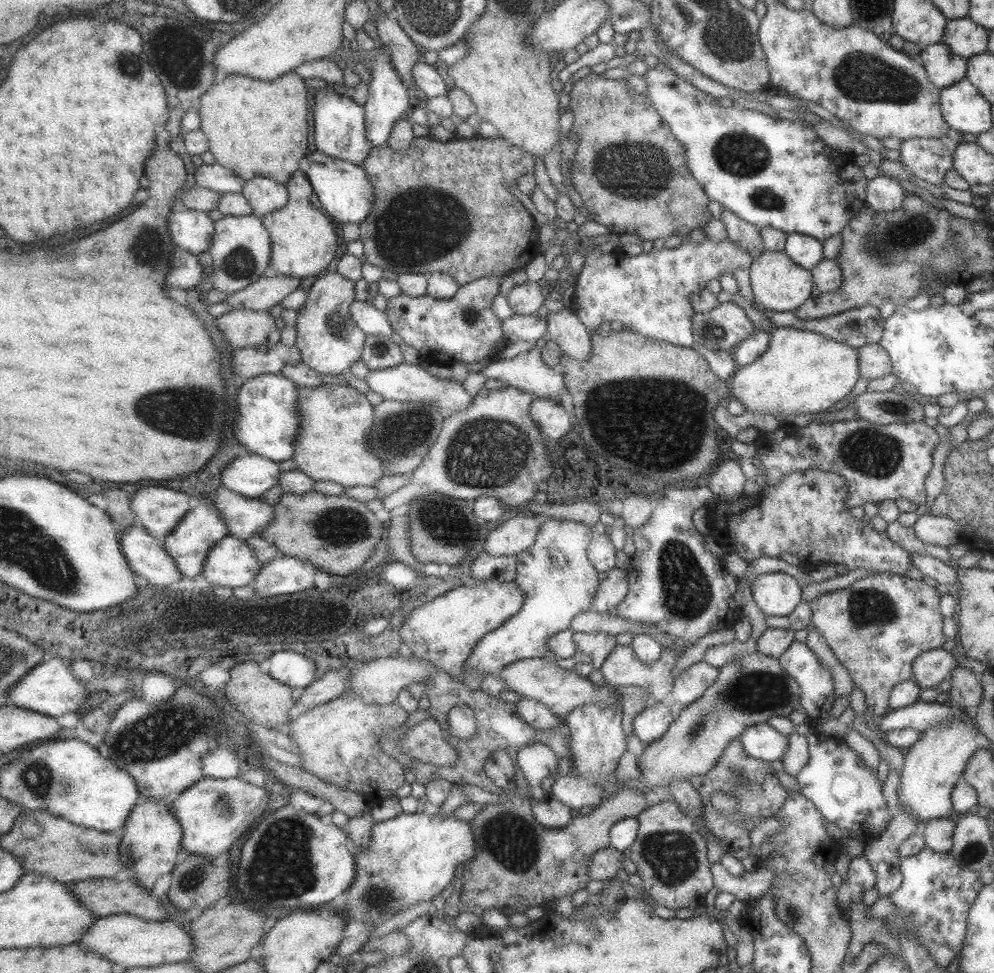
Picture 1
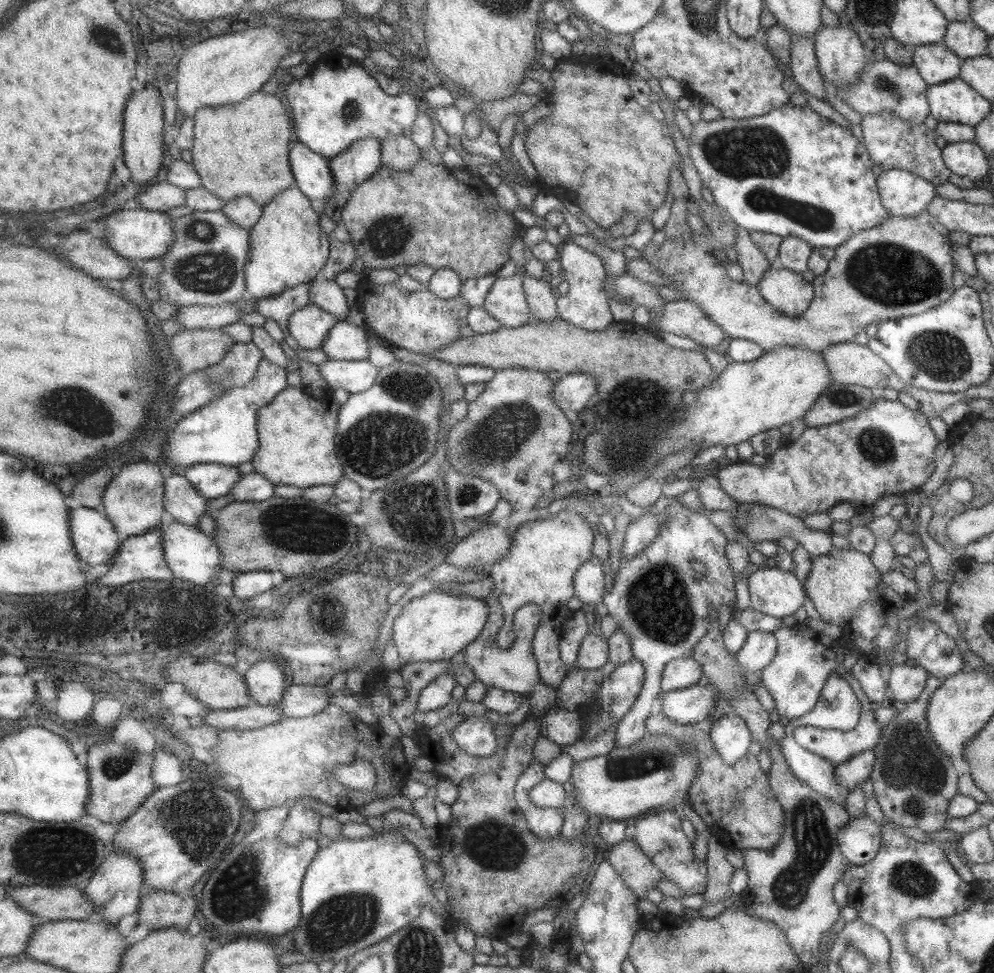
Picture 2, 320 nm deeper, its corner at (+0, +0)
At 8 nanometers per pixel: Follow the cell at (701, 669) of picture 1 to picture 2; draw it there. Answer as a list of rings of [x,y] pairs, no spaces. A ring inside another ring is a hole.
[[[692,657],[671,659],[663,667],[661,690],[666,693],[697,685],[702,674],[699,663]]]

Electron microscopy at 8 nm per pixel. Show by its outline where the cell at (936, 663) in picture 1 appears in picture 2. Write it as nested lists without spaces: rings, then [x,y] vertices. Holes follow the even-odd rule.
[[[904,663],[891,666],[886,682],[891,690],[894,705],[904,705],[915,700],[925,690],[923,687],[928,677],[927,670],[918,666],[905,665]]]

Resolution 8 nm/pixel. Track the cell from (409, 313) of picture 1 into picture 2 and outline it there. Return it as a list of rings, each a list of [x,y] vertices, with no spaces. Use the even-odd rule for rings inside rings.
[[[362,271],[356,285],[358,310],[363,314],[363,327],[372,331],[383,341],[392,342],[396,347],[414,352],[415,354],[429,355],[434,350],[458,339],[459,326],[466,325],[466,316],[470,306],[459,294],[443,300],[437,298],[429,290],[411,292],[401,288],[395,282],[376,284],[371,282],[365,271]]]

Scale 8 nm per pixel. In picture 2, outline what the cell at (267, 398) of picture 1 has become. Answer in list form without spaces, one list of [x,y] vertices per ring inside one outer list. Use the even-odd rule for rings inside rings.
[[[263,357],[258,362],[254,377],[243,387],[217,396],[200,410],[183,415],[175,424],[175,430],[166,434],[163,456],[167,467],[173,468],[172,472],[180,472],[198,463],[216,463],[236,468],[241,463],[250,462],[259,444],[257,410],[271,402],[288,386],[285,380],[286,373],[282,366]]]

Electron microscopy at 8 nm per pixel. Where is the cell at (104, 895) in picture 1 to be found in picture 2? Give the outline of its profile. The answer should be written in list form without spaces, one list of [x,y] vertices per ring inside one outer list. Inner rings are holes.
[[[11,886],[7,893],[19,907],[37,916],[42,924],[47,921],[94,920],[97,916],[95,903],[78,887]]]

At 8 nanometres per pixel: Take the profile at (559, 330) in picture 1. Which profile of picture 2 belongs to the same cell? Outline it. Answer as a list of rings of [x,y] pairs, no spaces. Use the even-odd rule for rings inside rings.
[[[525,272],[521,275],[521,282],[531,317],[544,321],[557,317],[557,295],[548,283]]]

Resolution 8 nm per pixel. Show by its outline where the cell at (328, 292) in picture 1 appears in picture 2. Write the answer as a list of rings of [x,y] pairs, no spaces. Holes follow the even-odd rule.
[[[308,302],[295,310],[287,319],[288,334],[297,341],[299,348],[319,349],[329,329],[337,319],[321,307]]]

